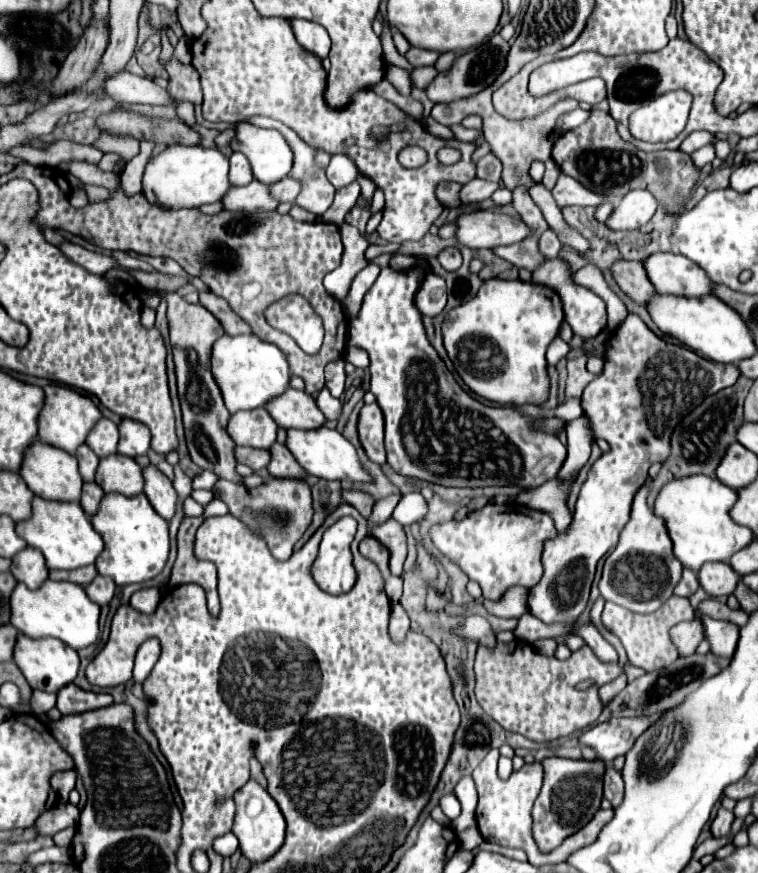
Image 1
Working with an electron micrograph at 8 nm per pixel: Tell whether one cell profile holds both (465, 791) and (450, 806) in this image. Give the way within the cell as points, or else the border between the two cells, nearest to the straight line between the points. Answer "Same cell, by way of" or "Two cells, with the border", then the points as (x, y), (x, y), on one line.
Two cells, with the border (452, 821), (458, 818), (458, 816), (461, 814), (461, 804), (454, 793)

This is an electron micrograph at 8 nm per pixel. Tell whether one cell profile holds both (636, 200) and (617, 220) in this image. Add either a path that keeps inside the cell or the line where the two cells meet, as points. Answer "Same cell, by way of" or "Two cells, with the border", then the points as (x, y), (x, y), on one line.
Same cell, by way of (628, 211)

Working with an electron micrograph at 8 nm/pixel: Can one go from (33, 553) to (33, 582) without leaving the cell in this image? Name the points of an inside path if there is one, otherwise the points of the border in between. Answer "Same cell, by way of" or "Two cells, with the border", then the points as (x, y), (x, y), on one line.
Same cell, by way of (36, 567)

